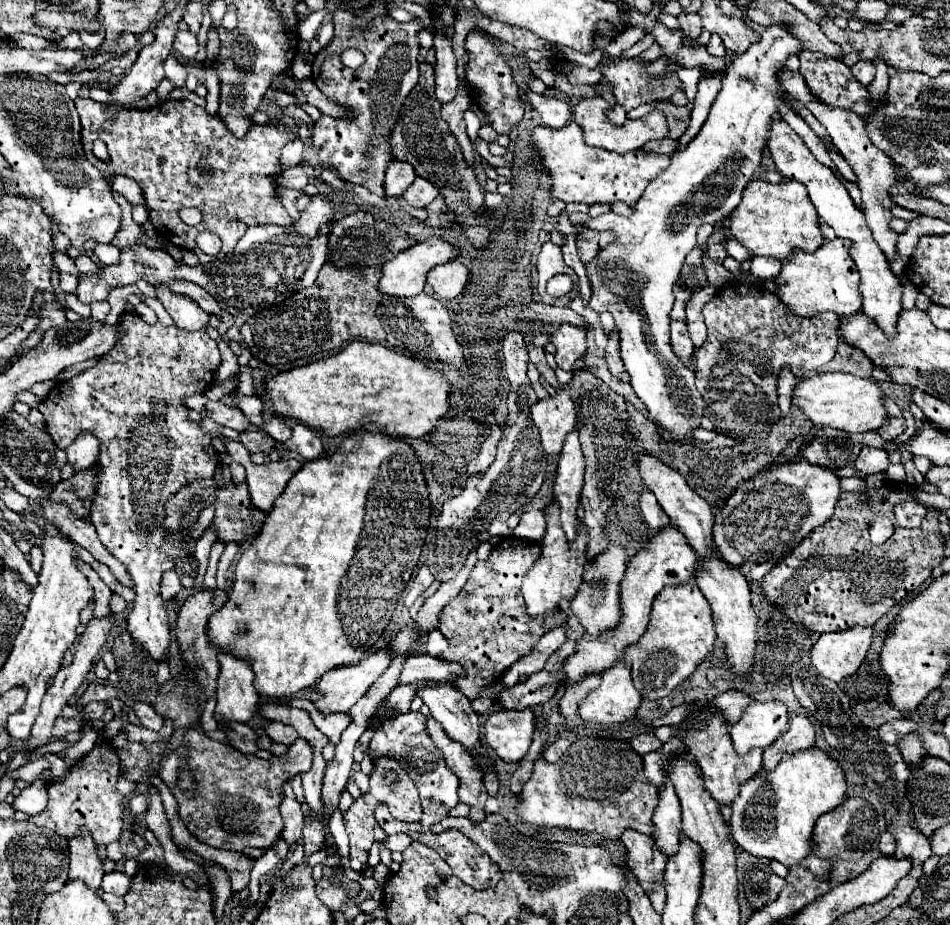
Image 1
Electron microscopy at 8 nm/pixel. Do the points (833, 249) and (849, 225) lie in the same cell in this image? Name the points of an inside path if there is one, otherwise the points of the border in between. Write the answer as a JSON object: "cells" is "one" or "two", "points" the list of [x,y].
{"cells":"two","points":[[837,237],[853,242],[850,254],[855,262],[855,267],[858,267],[860,275],[859,291],[863,298],[861,311]]}

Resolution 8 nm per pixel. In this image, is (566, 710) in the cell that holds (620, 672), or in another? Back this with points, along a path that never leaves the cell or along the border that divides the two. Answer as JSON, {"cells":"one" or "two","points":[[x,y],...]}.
{"cells":"two","points":[[578,717],[578,708],[582,700],[602,683],[601,673]]}

